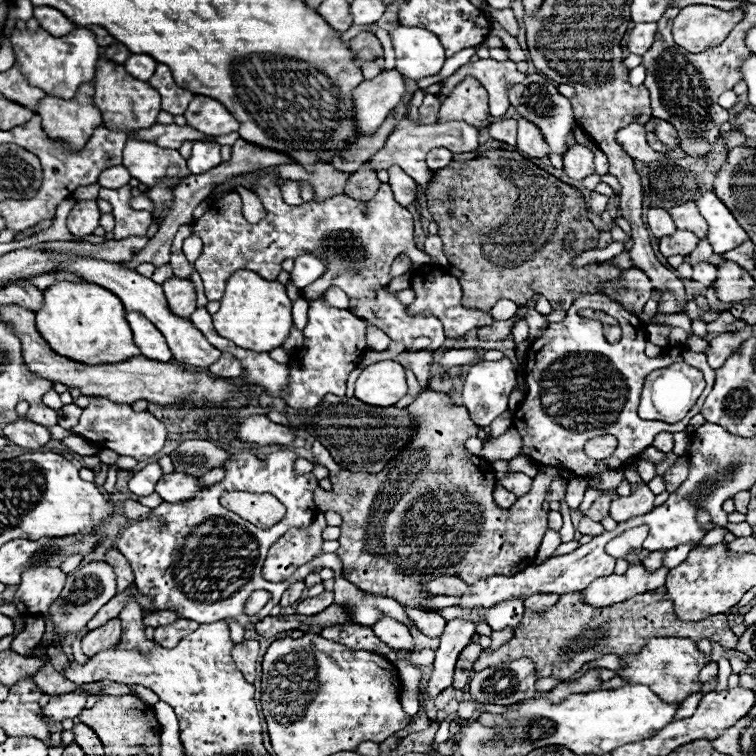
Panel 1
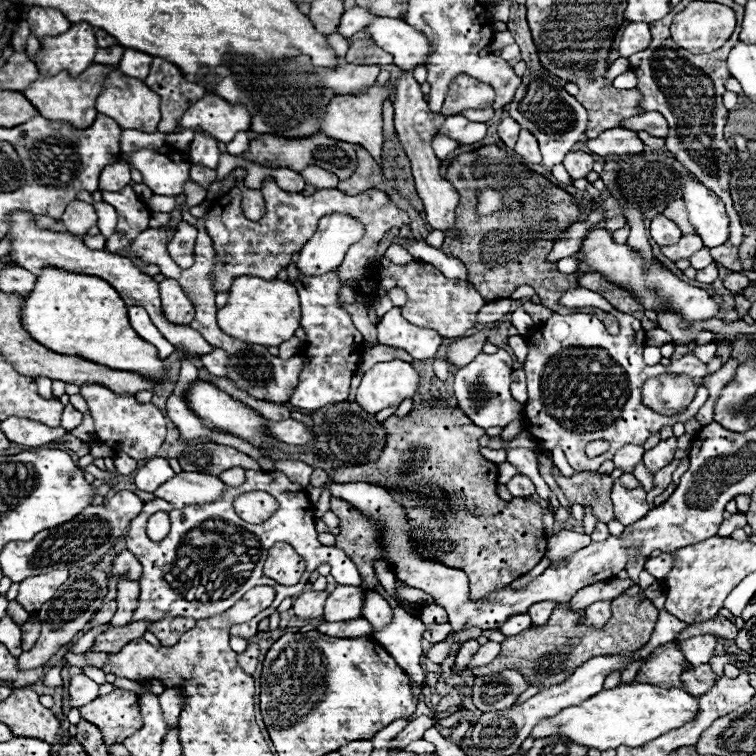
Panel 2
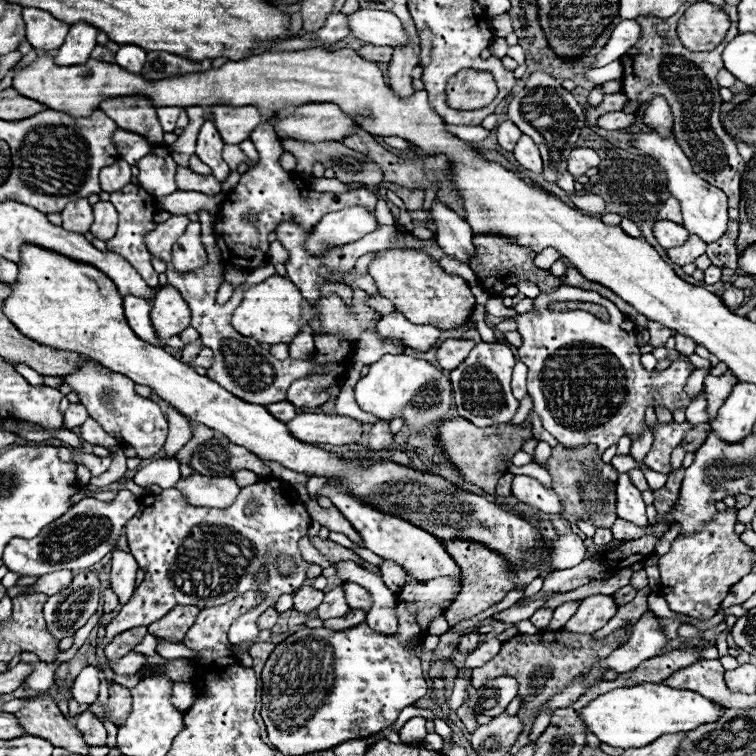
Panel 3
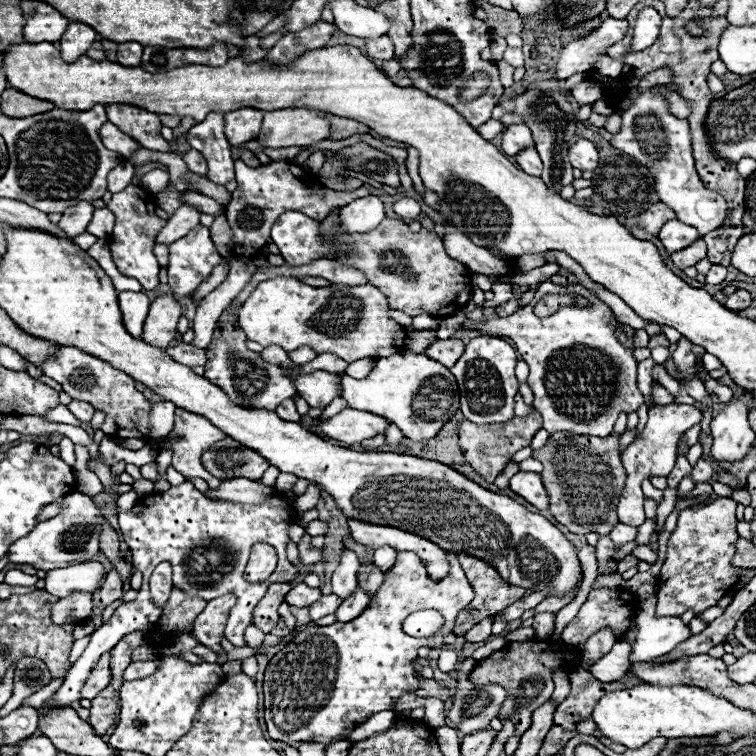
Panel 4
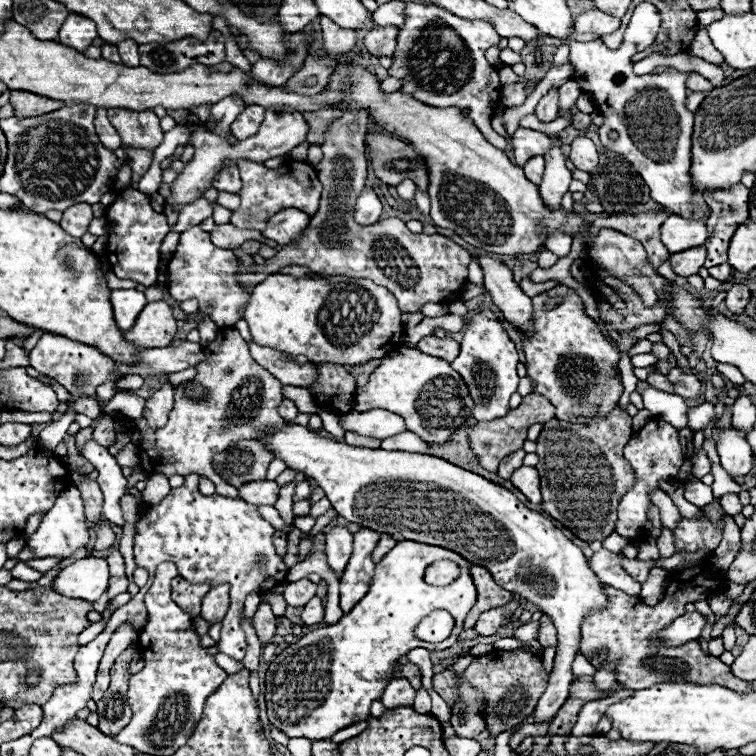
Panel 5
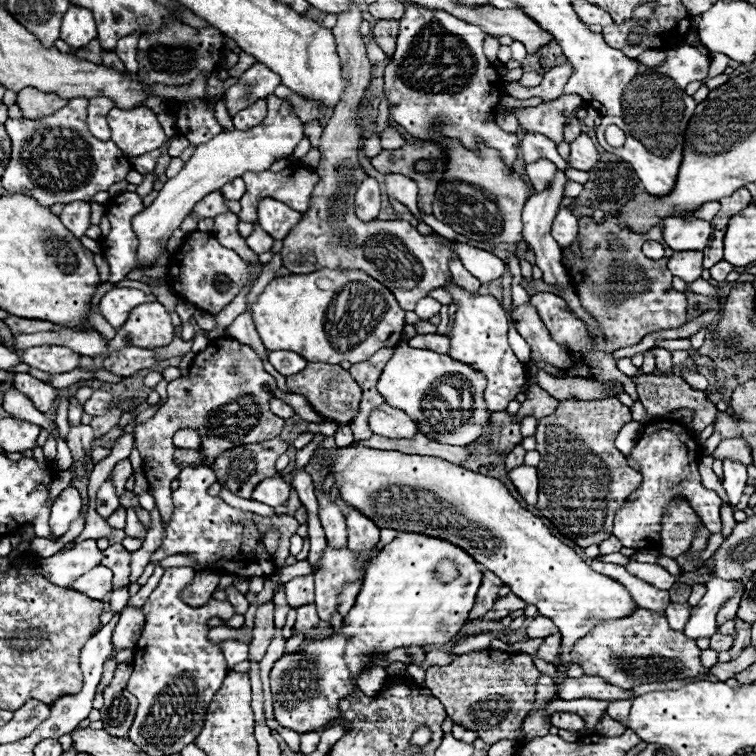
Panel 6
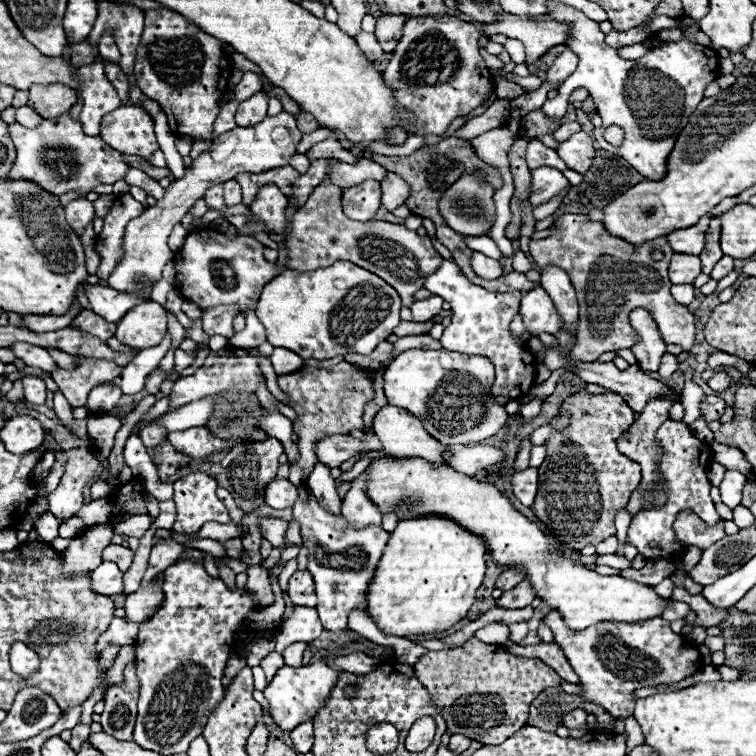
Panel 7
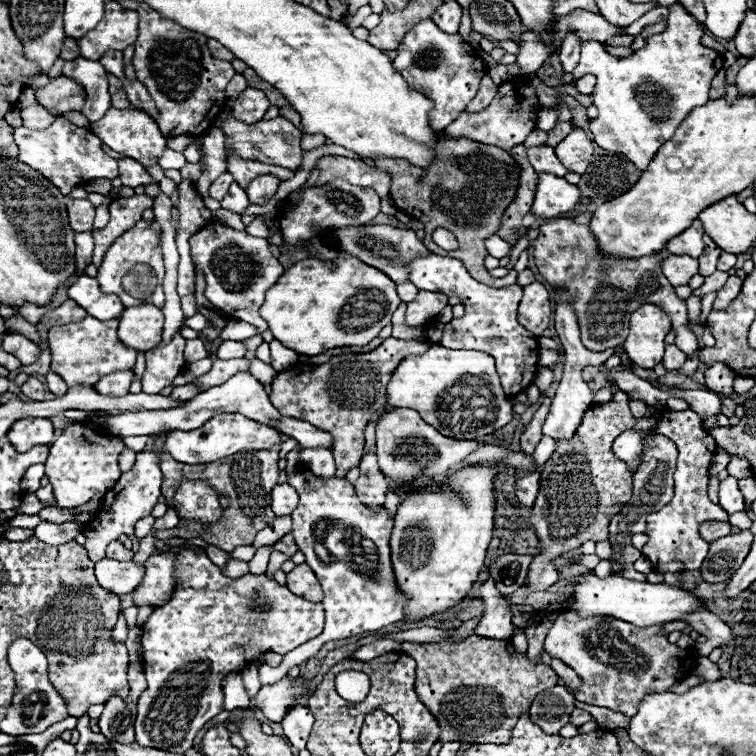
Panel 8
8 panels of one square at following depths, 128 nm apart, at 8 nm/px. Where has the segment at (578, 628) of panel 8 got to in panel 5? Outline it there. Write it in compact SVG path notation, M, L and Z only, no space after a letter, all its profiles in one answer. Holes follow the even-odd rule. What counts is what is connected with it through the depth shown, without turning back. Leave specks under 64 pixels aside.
M708 562L686 568L686 570L674 570L668 578L668 585L664 590L664 598L656 606L646 606L638 598L632 598L624 594L622 590L608 588L610 604L600 614L590 614L581 626L581 640L579 651L586 658L594 658L598 650L606 650L606 664L614 662L616 668L616 680L632 690L654 686L663 682L686 682L691 684L720 684L728 686L730 690L748 692L752 690L748 682L732 676L730 666L720 662L714 656L706 656L700 650L700 642L686 642L680 646L660 646L652 644L652 634L658 634L666 626L674 622L676 616L684 614L684 606L702 598L710 598L716 590L720 592L726 578L722 572L710 568Z

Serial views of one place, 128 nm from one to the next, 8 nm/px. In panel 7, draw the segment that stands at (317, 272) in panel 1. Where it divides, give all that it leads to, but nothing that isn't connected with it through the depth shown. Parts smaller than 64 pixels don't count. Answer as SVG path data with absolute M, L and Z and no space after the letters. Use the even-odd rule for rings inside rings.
M362 182L358 186L350 186L342 190L342 208L344 214L352 220L368 222L376 216L380 208L380 184L378 182Z

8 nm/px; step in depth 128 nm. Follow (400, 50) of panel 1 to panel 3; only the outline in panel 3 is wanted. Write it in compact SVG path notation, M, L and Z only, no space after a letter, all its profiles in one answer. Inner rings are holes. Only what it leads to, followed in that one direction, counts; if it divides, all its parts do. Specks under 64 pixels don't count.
M360 8L348 16L348 28L352 36L374 46L398 46L408 42L400 20L384 10Z

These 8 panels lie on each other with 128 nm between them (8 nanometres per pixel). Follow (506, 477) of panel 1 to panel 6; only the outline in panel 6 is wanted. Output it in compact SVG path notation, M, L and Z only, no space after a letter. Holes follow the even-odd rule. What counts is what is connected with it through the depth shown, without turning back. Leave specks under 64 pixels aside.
M518 466L516 470L510 470L510 480L520 492L520 496L526 500L526 504L536 504L538 498L538 472L534 466Z

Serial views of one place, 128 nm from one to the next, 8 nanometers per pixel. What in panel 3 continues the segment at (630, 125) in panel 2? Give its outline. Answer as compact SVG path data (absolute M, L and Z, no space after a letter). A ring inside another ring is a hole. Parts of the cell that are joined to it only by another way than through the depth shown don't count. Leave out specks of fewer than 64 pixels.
M608 112L608 114L602 114L596 120L596 126L598 128L604 128L604 130L624 130L628 126L628 122L632 122L632 118L634 118L634 114Z

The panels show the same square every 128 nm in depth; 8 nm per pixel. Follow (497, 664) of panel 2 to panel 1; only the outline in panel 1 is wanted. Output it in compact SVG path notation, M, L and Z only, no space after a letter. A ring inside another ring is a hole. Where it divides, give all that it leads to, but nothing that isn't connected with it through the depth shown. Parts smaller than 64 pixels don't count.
M576 592L576 594L564 594L564 598L560 598L556 606L552 606L552 610L544 614L526 610L520 628L514 630L514 638L510 638L504 646L500 646L494 652L484 650L480 658L474 662L474 670L480 672L488 666L512 662L518 658L530 658L536 666L538 678L554 676L560 680L568 680L586 662L598 660L604 654L618 654L618 656L636 654L652 638L658 636L692 638L692 640L707 638L726 648L734 648L738 641L738 637L728 626L726 614L714 614L700 621L682 622L672 614L672 602L668 602L668 596L660 598L650 592L644 592L606 608L594 608L584 604L580 592Z

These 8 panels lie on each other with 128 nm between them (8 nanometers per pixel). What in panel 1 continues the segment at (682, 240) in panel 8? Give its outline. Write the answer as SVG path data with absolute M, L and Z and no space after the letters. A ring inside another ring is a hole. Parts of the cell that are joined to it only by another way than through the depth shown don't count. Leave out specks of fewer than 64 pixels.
M650 208L648 210L648 228L656 238L672 236L676 232L676 226L674 226L670 214L662 208Z

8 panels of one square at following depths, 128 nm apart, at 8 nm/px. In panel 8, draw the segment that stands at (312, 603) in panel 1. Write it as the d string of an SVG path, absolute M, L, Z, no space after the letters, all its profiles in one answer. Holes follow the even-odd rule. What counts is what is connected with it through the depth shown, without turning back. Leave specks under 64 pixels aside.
M298 564L290 574L286 574L286 582L294 594L300 594L304 598L312 598L312 602L314 600L320 602L324 596L322 586L316 580L316 576L308 564Z

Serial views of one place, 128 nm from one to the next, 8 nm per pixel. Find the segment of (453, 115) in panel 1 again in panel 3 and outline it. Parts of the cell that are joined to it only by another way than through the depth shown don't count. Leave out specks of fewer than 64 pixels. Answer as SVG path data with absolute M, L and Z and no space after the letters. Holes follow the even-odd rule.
M460 70L448 80L446 86L448 104L456 110L474 110L480 106L488 106L492 98L496 98L498 88L488 72L478 70Z

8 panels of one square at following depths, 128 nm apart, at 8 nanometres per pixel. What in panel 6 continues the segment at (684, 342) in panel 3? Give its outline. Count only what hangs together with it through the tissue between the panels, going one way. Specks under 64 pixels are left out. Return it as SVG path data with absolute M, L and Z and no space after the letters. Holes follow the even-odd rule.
M640 374L640 376L634 376L634 382L636 382L636 388L638 388L638 398L646 408L644 424L648 424L652 420L664 420L666 414L670 414L672 410L678 410L678 408L690 408L694 412L693 420L687 428L696 433L700 433L708 424L712 424L716 420L716 412L718 412L716 404L712 404L706 398L706 392L690 388L682 376L674 376L674 374L660 374L660 376Z

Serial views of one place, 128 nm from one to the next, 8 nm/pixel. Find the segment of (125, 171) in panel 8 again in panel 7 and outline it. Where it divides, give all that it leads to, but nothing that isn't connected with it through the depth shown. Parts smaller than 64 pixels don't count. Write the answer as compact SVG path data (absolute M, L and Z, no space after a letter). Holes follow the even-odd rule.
M128 168L124 180L134 180L134 186L146 190L150 196L154 196L156 200L162 200L164 198L164 188L154 180L150 178L146 172L138 170L138 168Z

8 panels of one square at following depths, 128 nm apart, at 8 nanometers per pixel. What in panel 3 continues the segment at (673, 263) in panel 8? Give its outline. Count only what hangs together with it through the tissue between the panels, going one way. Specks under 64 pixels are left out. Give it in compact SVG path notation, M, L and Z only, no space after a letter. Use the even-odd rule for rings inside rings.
M692 234L684 246L680 246L680 248L676 248L676 250L668 250L668 256L670 256L670 260L672 260L674 264L684 266L684 264L694 262L698 256L702 256L702 254L706 252L706 246L708 246L708 244L706 244L704 240L700 240L700 238L696 238L696 236Z

